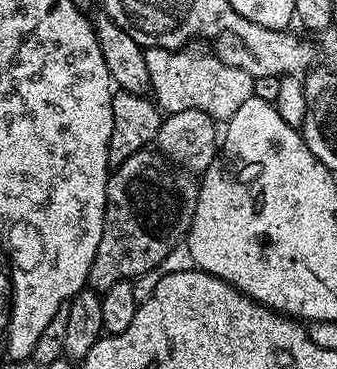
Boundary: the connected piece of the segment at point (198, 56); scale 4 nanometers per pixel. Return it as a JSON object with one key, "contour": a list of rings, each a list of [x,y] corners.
{"contour":[[[150,46],[145,50],[149,90],[165,114],[198,110],[207,112],[214,120],[227,120],[239,112],[244,102],[253,98],[253,79],[247,72],[218,58],[216,53],[204,54],[194,48],[164,50]]]}

